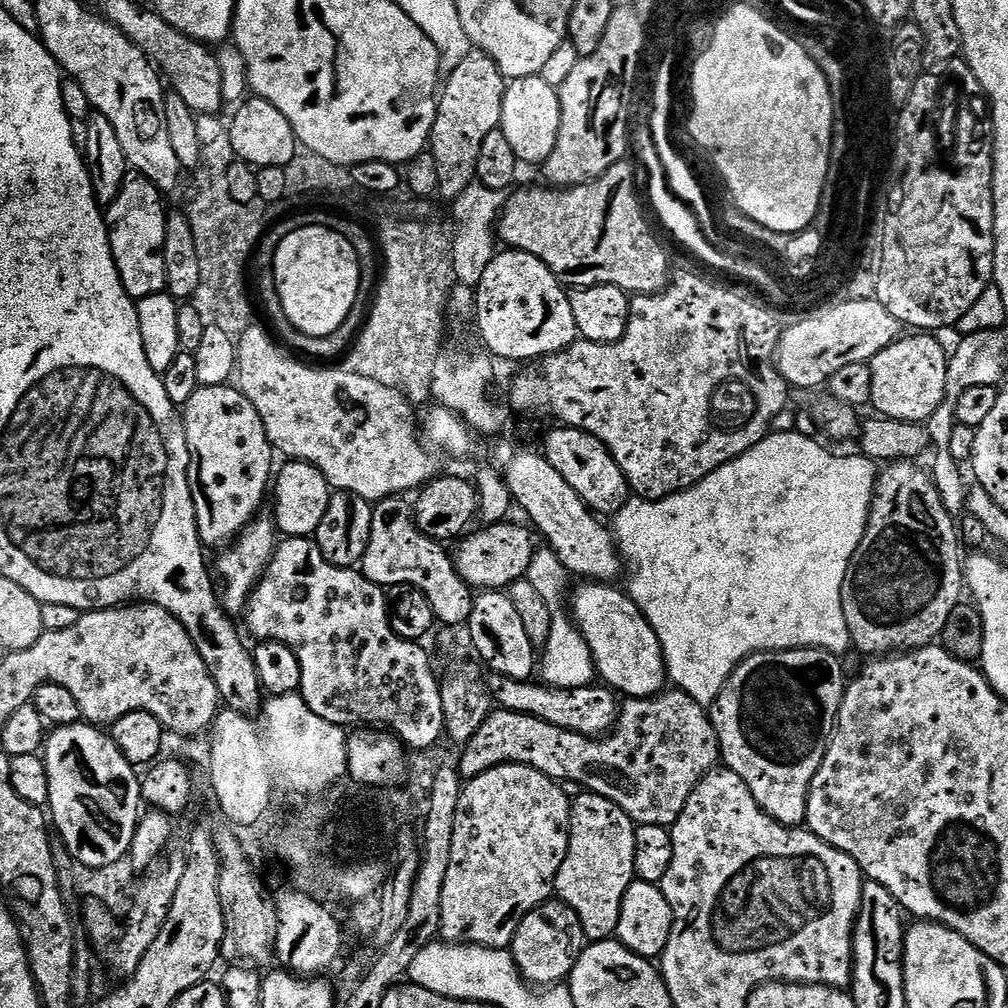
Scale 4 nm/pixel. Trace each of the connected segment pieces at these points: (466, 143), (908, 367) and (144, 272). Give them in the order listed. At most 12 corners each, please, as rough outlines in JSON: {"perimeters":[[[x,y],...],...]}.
{"perimeters":[[[474,50],[443,81],[430,151],[439,195],[476,180],[506,81]],[[903,335],[871,360],[871,407],[924,424],[948,399],[950,356]],[[132,170],[106,208],[122,286],[168,286],[165,197]]]}

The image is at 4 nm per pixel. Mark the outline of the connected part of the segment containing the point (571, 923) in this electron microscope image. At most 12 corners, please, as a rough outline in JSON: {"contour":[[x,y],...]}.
{"contour":[[553,898],[522,918],[510,951],[525,981],[567,981],[585,947]]}

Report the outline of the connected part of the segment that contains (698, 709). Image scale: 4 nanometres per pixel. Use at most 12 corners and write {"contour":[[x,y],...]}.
{"contour":[[685,692],[603,738],[493,710],[461,777],[525,764],[668,828],[722,760]]}

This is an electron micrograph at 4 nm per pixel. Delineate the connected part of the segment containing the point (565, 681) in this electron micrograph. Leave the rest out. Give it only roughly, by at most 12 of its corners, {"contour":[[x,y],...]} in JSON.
{"contour":[[537,547],[526,578],[553,616],[543,683],[577,688],[598,671],[566,607],[568,568]]}

